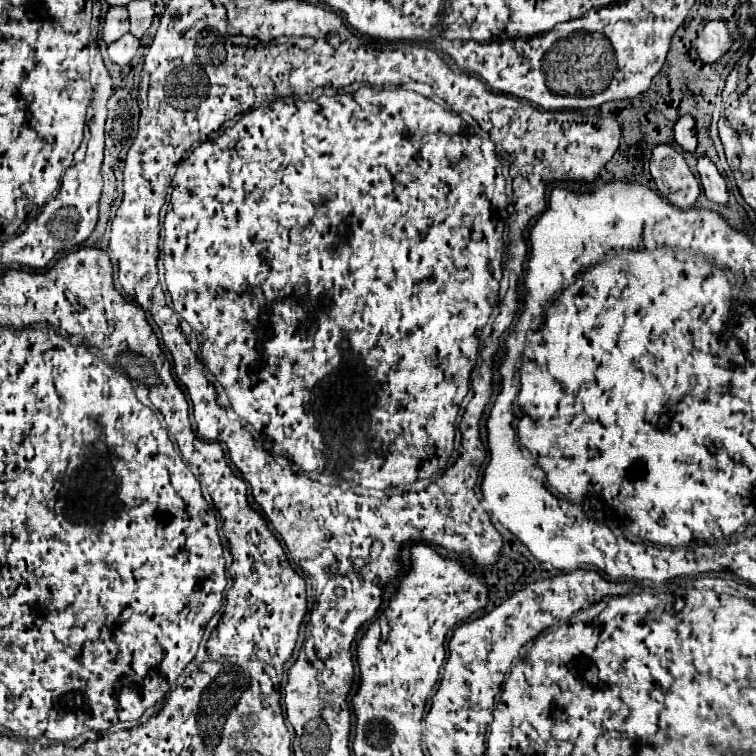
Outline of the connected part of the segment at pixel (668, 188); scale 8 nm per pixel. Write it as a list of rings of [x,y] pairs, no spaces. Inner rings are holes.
[[[657,145],[651,157],[651,175],[659,193],[675,203],[679,209],[689,209],[695,205],[701,189],[695,175],[689,171],[683,153],[671,145]]]

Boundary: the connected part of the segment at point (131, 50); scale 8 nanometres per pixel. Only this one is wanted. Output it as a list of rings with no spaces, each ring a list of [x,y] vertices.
[[[125,33],[119,41],[109,43],[107,47],[109,59],[117,65],[127,65],[135,57],[139,45],[141,45],[141,39],[137,39],[133,33]]]

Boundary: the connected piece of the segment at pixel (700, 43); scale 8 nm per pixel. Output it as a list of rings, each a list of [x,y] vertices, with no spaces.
[[[711,19],[705,23],[699,39],[697,39],[697,53],[699,59],[705,63],[713,63],[721,59],[733,45],[733,35],[727,29],[725,19]]]

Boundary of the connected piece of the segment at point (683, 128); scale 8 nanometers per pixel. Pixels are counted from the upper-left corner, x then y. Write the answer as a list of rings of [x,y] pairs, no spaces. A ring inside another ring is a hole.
[[[685,115],[681,117],[677,123],[675,123],[675,143],[687,151],[687,153],[693,153],[697,149],[697,137],[695,137],[695,121],[691,115]]]

